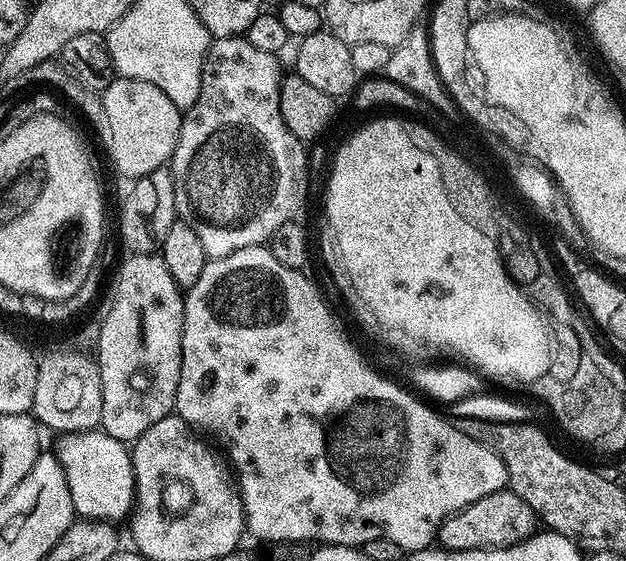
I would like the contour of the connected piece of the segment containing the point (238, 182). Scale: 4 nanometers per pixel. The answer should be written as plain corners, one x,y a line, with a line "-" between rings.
233,37
230,39
216,39
211,44
202,65
202,89
198,93
198,101
193,107
183,112
180,120
180,136
178,145
174,149
170,160
170,170
176,182
176,214
181,220
191,224
193,231
198,235
208,259
221,259
238,249
259,247
267,244
278,225
286,225
297,218
296,215
304,207
308,199
308,155
305,144
300,142
290,129
286,129
286,121
282,121
282,113
278,105
280,96
281,60
270,53
262,53
262,49
254,49
247,37

